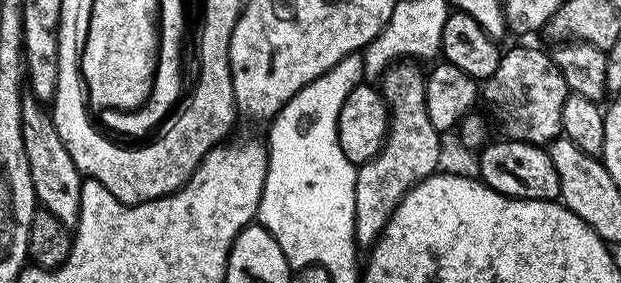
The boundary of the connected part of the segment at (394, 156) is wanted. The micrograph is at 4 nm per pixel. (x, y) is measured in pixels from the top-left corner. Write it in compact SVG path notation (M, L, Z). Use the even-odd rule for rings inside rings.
M399 60L387 66L380 78L380 92L386 100L390 124L386 138L382 140L381 151L371 161L357 166L354 239L362 251L374 248L404 195L433 173L439 172L437 159L440 156L441 136L438 129L432 127L432 119L428 119L426 73L417 67L413 60Z

